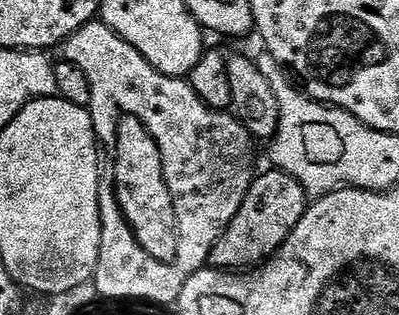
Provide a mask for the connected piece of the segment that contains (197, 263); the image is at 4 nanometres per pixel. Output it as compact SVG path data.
M101 20L90 21L76 30L71 37L67 37L60 46L60 52L62 52L61 60L80 67L80 71L88 75L88 83L92 86L92 99L88 108L94 124L94 134L98 136L103 150L113 150L117 143L117 125L123 116L135 116L151 133L163 157L164 179L167 180L168 189L172 195L178 224L176 267L158 262L146 254L134 238L133 231L129 223L125 221L121 207L118 206L117 191L114 187L114 162L110 159L103 160L100 165L102 174L98 184L102 238L100 239L100 259L92 284L100 288L103 294L141 294L142 297L154 295L159 299L168 299L171 290L179 286L182 273L192 274L207 268L212 247L216 247L228 223L236 219L236 211L240 211L240 203L244 203L244 195L248 195L250 184L254 182L256 176L255 142L247 129L238 122L233 112L208 107L200 99L200 95L192 91L189 80L169 77L153 69L144 59L144 55L136 51L136 47L132 47L120 35L113 33Z

